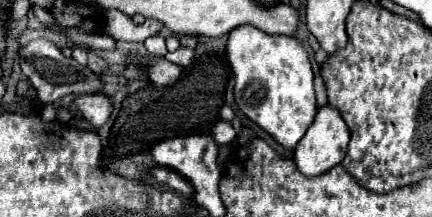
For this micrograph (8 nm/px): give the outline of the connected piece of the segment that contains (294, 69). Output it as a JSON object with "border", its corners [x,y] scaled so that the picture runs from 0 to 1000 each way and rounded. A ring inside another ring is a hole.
{"border":[[[556,115],[532,152],[523,253],[546,364],[542,447],[551,502],[676,696],[736,512],[727,336],[704,217],[671,161],[620,161],[583,115]]]}

